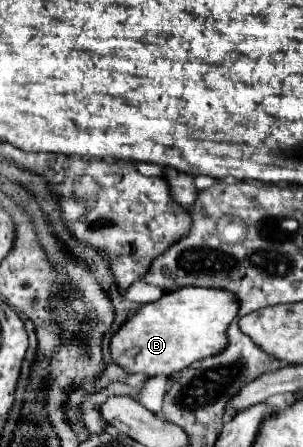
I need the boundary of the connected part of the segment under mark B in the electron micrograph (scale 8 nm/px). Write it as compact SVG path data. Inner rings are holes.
M187 286L173 290L157 302L143 304L111 340L111 358L129 374L173 376L229 344L227 328L239 312L239 300L221 288Z

